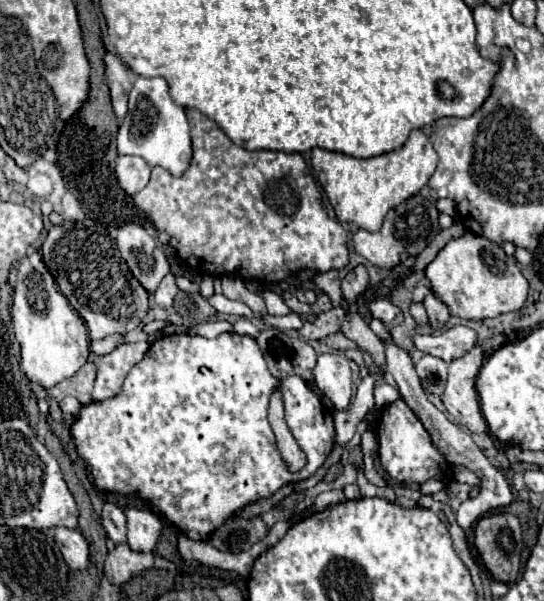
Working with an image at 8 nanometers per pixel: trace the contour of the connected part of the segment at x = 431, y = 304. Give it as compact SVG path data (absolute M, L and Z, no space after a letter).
M430 290L430 292L426 294L426 298L424 298L424 308L426 308L426 312L428 312L430 326L432 326L434 330L444 328L446 320L450 318L450 312L448 312L448 306L446 306L442 300L438 300L432 290Z

